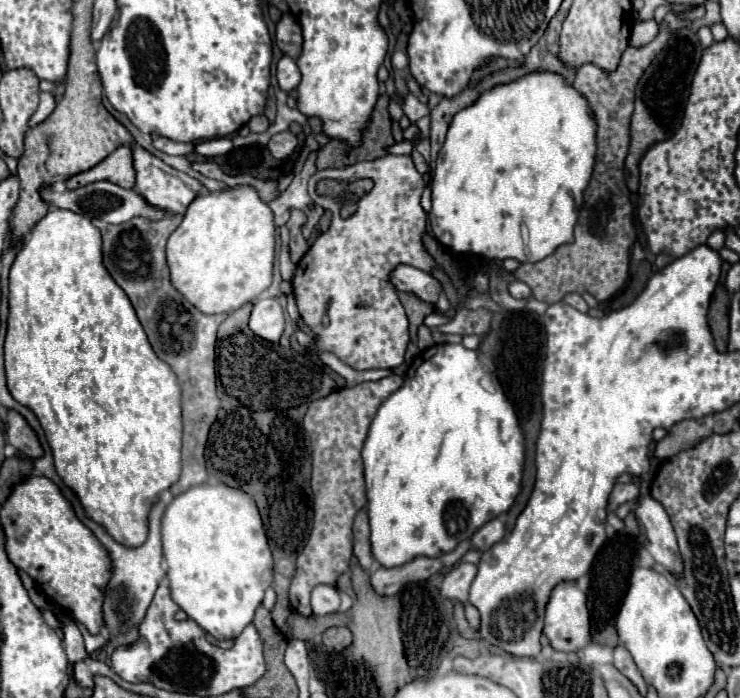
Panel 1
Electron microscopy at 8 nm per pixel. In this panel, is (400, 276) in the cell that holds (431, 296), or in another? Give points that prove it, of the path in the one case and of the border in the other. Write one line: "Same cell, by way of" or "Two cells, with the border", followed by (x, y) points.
Same cell, by way of (416, 287)

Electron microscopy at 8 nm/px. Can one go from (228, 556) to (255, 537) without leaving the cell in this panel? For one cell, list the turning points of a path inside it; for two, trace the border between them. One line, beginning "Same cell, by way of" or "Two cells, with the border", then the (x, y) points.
Same cell, by way of (244, 550)

